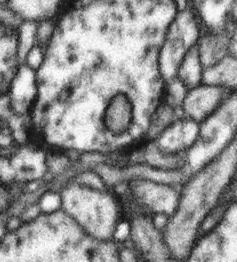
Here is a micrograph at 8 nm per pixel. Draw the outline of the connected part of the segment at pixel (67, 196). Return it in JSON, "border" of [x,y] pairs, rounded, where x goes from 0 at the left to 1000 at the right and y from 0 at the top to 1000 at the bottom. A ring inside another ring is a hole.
{"border":[[[287,698],[249,748],[253,798],[359,885],[405,916],[464,920],[498,840],[498,794],[473,748],[329,698]]]}

